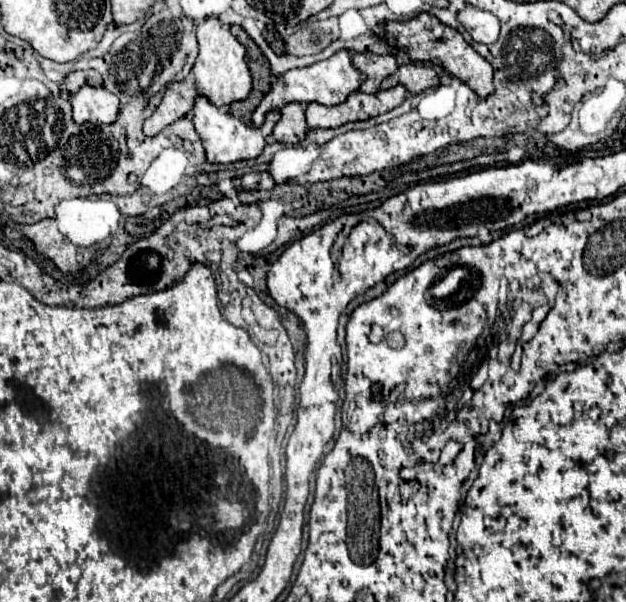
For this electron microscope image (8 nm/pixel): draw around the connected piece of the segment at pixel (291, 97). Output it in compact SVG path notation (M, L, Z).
M340 50L338 54L334 54L332 58L328 60L322 60L322 62L316 62L312 66L306 66L306 68L296 68L296 70L288 70L286 74L278 76L276 84L272 86L272 90L262 98L262 102L258 104L258 108L254 110L252 114L252 122L254 126L262 126L264 124L264 118L270 110L282 110L286 104L290 102L302 102L302 104L310 104L310 102L318 102L318 104L324 104L324 106L336 106L336 104L342 104L346 102L346 98L356 92L360 88L364 80L364 74L360 70L354 68L352 60L350 60L350 52L348 50Z

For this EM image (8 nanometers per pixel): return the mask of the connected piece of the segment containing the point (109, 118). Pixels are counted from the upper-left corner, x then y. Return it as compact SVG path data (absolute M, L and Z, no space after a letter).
M82 86L72 98L74 122L84 124L112 124L118 118L118 98L106 88Z

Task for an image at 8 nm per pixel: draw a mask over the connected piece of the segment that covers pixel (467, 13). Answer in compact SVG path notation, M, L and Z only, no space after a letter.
M466 6L462 12L458 12L458 20L466 26L466 30L470 32L474 42L496 42L498 34L500 34L500 22L494 14L474 8L474 6Z

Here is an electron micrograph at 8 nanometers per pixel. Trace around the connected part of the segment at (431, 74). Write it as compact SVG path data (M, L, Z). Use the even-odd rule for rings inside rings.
M414 62L414 64L404 64L400 66L390 78L386 78L382 82L382 90L388 90L388 88L394 88L396 84L402 84L406 86L408 92L412 94L420 94L424 92L426 88L432 88L432 86L438 86L440 80L438 80L438 74L426 66L426 64L420 64L420 62Z

